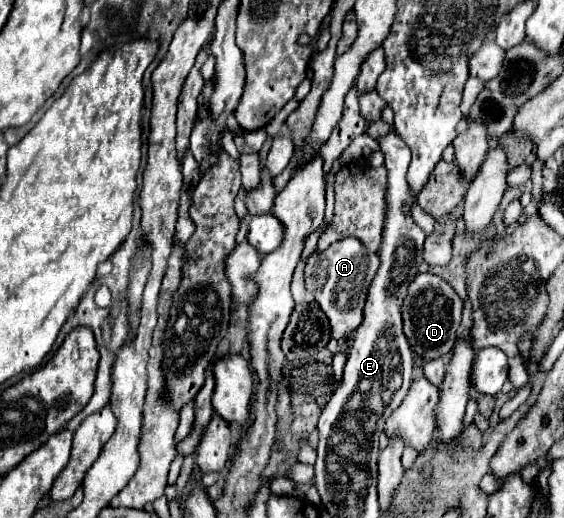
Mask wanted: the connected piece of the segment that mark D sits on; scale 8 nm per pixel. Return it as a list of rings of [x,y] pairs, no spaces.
[[[431,272],[417,274],[407,288],[407,296],[403,298],[401,316],[403,334],[409,340],[411,352],[421,360],[435,360],[447,356],[451,352],[451,346],[455,346],[457,330],[463,320],[463,300],[441,276],[435,276]]]

